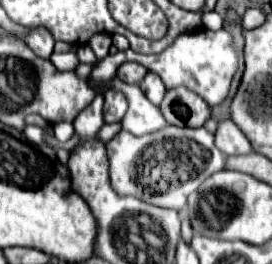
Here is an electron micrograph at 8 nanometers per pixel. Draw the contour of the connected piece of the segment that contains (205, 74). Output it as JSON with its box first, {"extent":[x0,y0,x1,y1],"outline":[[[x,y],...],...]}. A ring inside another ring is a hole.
{"extent":[91,27,237,107],"outline":[[[223,27],[219,31],[201,29],[201,31],[195,31],[195,33],[185,33],[185,35],[177,37],[177,41],[171,47],[167,47],[165,51],[161,51],[157,55],[141,55],[141,53],[135,53],[131,49],[119,51],[115,55],[107,55],[105,59],[101,59],[91,69],[91,79],[109,81],[111,77],[115,77],[117,67],[125,61],[141,63],[149,71],[157,73],[163,79],[167,89],[175,89],[175,87],[181,87],[181,85],[191,89],[193,93],[203,97],[211,107],[219,105],[227,97],[231,79],[233,79],[235,69],[237,69],[237,55],[235,55],[233,39],[231,39],[231,33],[229,33],[227,27]]]}

